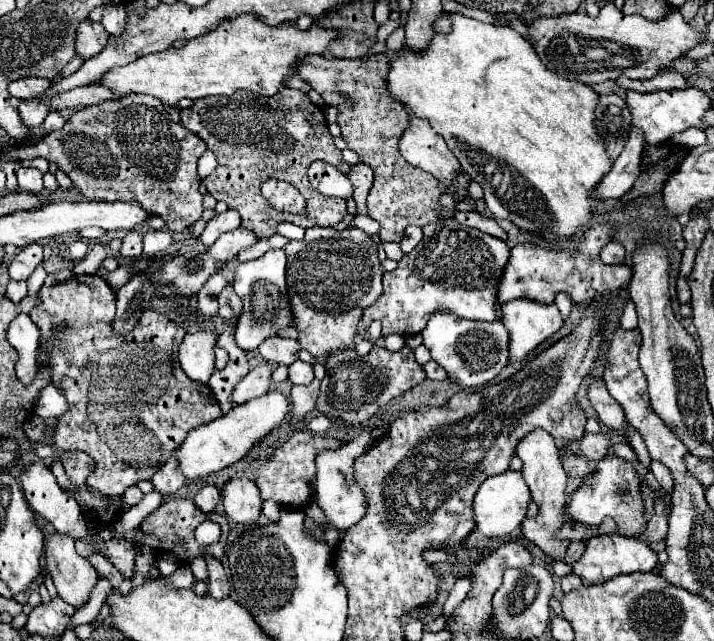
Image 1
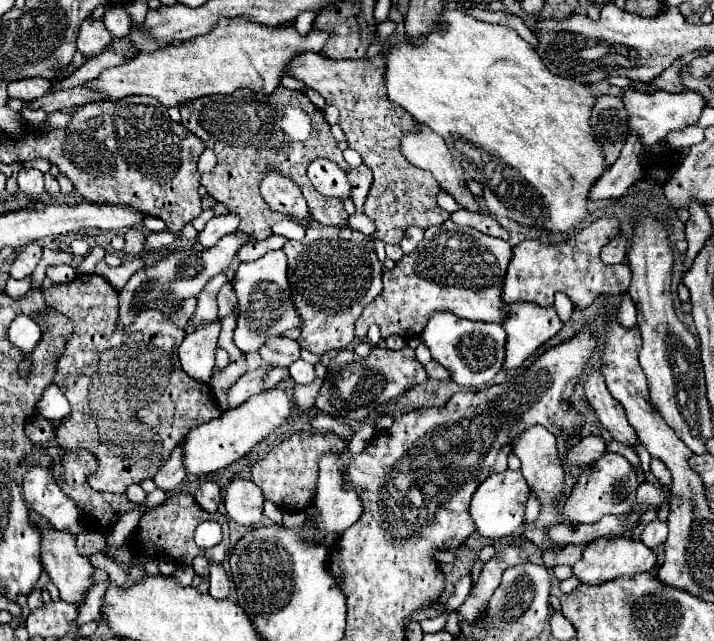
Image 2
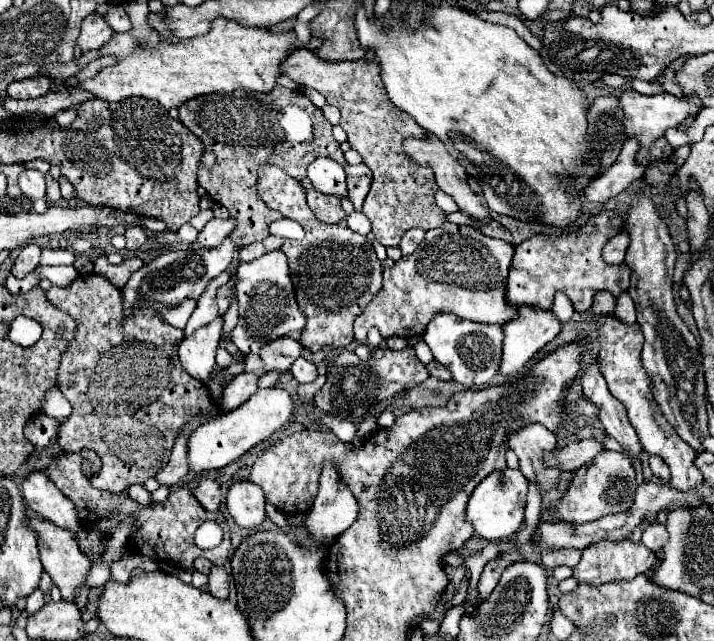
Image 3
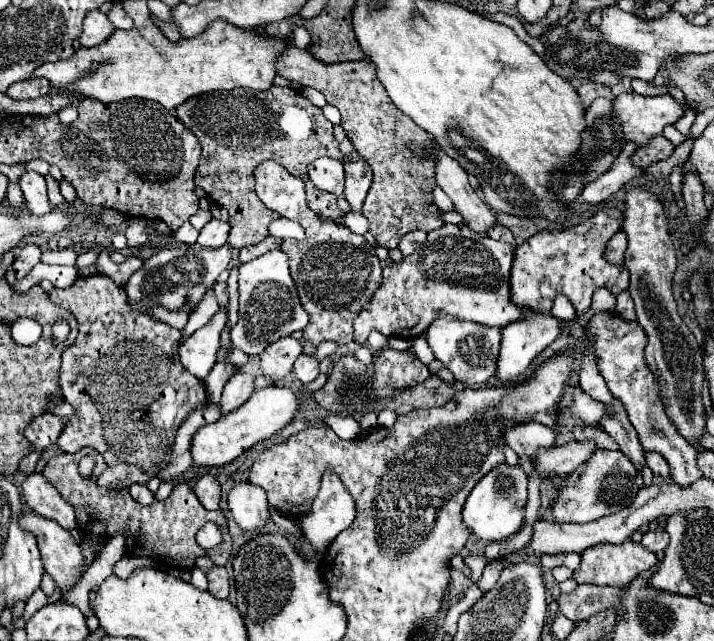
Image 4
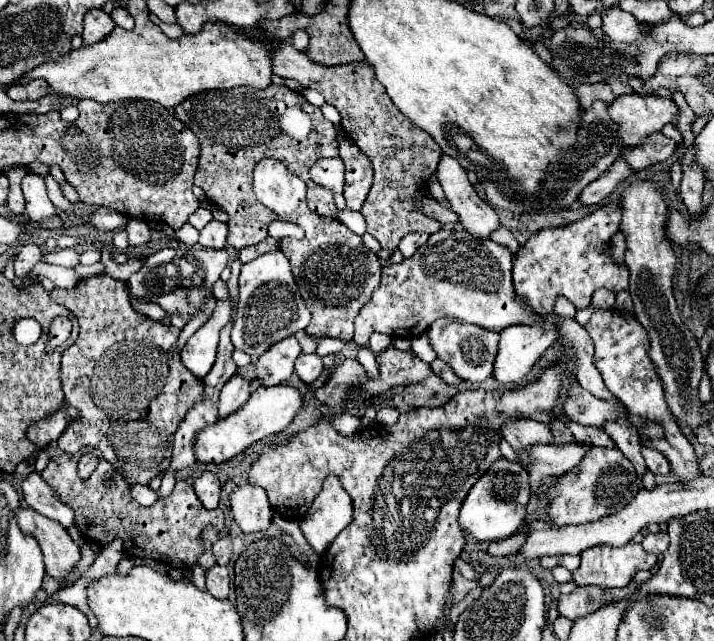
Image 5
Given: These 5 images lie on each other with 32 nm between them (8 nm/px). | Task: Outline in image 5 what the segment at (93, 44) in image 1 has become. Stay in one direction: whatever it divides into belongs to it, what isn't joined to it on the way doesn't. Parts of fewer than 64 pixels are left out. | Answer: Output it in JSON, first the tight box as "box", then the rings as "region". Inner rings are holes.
{"box":[82,8,116,44],"region":[[[94,8],[94,10],[86,12],[86,16],[84,16],[84,32],[82,32],[84,44],[94,44],[94,42],[102,40],[106,34],[110,34],[110,30],[114,26],[116,24],[114,24],[112,16],[106,14],[104,10]]]}

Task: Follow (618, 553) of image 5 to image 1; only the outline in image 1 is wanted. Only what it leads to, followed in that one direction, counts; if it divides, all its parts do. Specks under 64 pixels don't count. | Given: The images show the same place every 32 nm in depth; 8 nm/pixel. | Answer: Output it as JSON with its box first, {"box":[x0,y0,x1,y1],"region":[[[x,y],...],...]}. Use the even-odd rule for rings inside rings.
{"box":[572,534,658,584],"region":[[[620,534],[594,536],[592,540],[588,540],[582,558],[572,566],[572,570],[576,576],[582,578],[584,584],[602,584],[620,574],[650,572],[650,570],[654,570],[656,562],[658,562],[658,556],[640,538],[628,538],[628,536],[620,536]]]}

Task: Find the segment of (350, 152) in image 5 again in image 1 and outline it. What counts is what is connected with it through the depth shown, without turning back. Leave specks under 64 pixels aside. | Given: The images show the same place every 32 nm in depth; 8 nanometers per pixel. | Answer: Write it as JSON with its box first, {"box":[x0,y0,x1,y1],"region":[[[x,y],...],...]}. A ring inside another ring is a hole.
{"box":[348,164,372,214],"region":[[[358,164],[358,166],[352,166],[350,172],[348,172],[348,178],[354,186],[354,200],[356,200],[356,206],[358,206],[358,214],[366,214],[366,196],[370,192],[370,186],[372,186],[372,168],[366,166],[366,164]]]}

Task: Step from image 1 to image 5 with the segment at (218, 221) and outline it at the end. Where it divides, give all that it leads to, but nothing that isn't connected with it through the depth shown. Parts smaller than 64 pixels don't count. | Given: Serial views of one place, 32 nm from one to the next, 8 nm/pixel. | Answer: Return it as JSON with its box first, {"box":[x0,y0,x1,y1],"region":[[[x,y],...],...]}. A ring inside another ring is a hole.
{"box":[200,220,228,248],"region":[[[212,220],[200,230],[200,244],[204,248],[224,248],[226,234],[228,234],[228,226],[224,222]]]}

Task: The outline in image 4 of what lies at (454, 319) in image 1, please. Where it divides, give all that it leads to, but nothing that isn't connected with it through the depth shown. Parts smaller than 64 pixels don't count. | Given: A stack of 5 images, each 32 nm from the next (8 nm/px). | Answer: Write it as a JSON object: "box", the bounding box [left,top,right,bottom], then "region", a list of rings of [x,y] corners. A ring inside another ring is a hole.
{"box":[426,316,500,384],"region":[[[442,316],[436,318],[428,330],[426,340],[430,348],[434,350],[436,358],[444,364],[448,364],[450,372],[456,376],[458,382],[464,384],[482,384],[496,372],[496,356],[500,350],[500,330],[498,328],[484,328],[480,324],[462,322],[454,316]]]}

